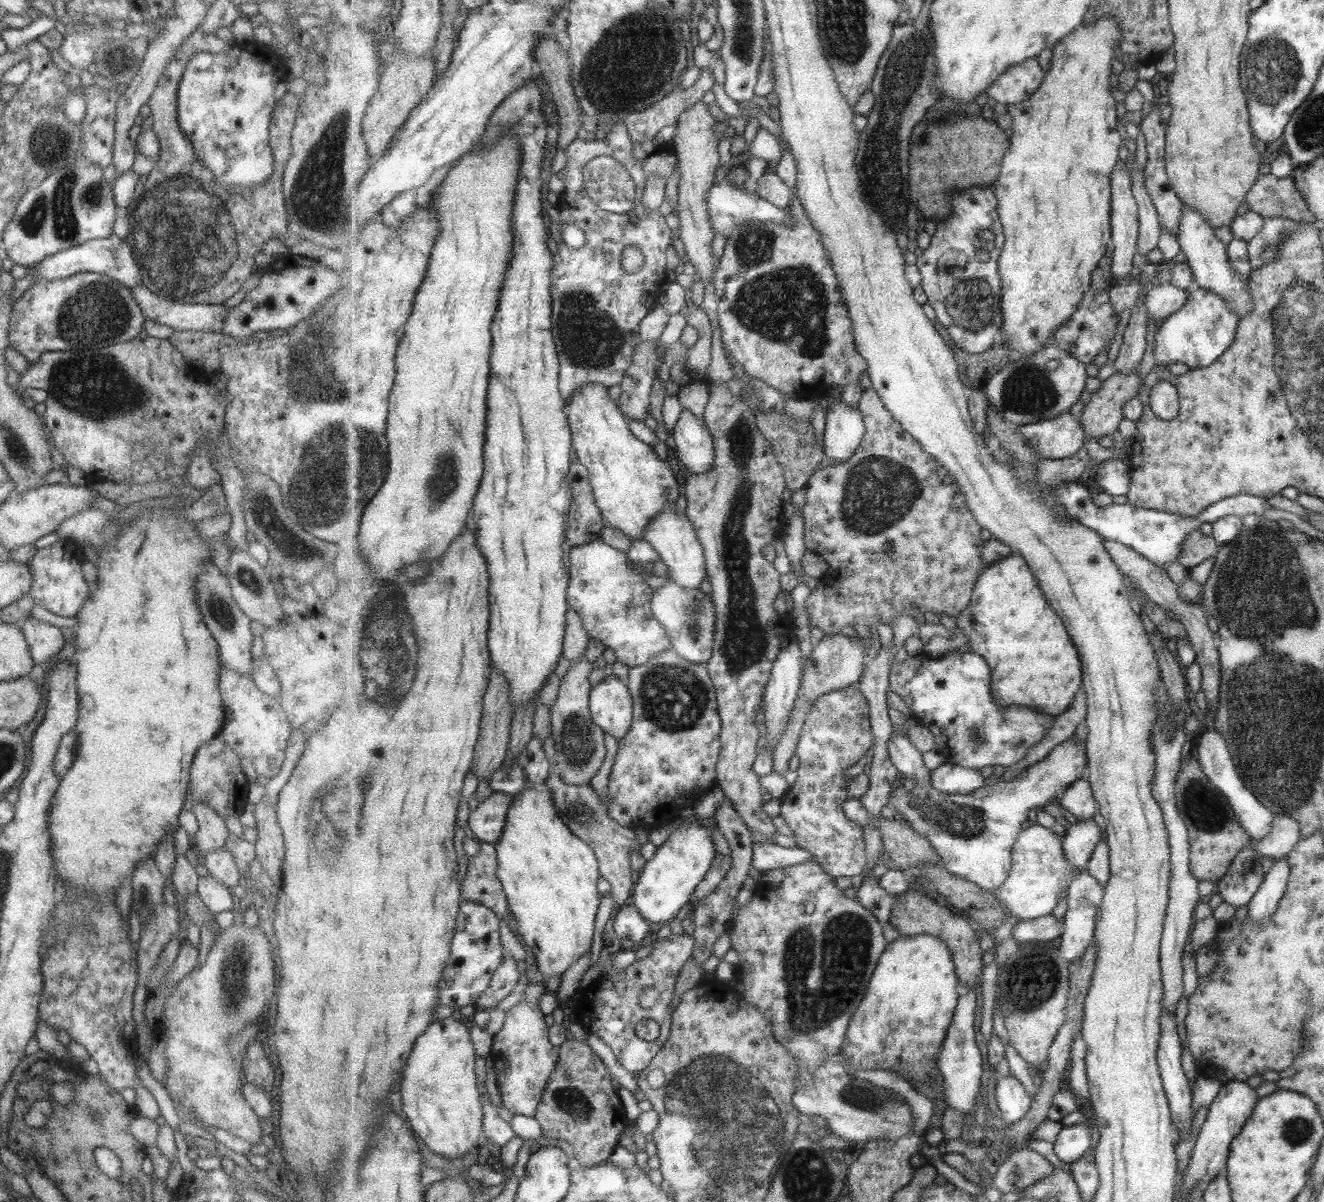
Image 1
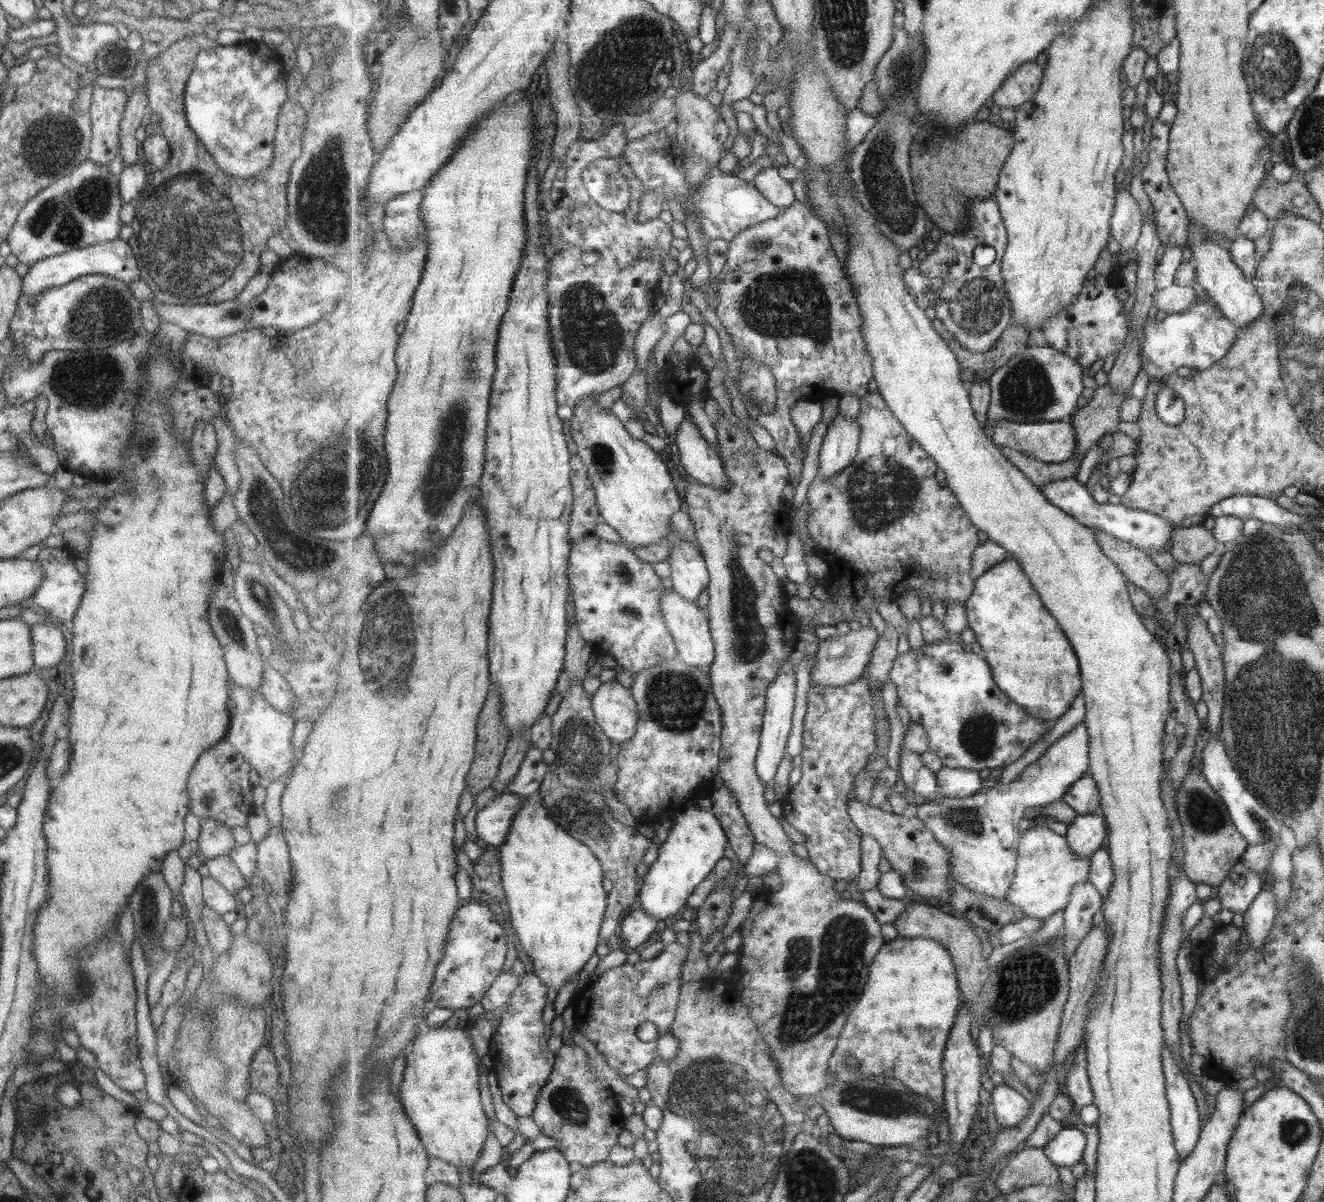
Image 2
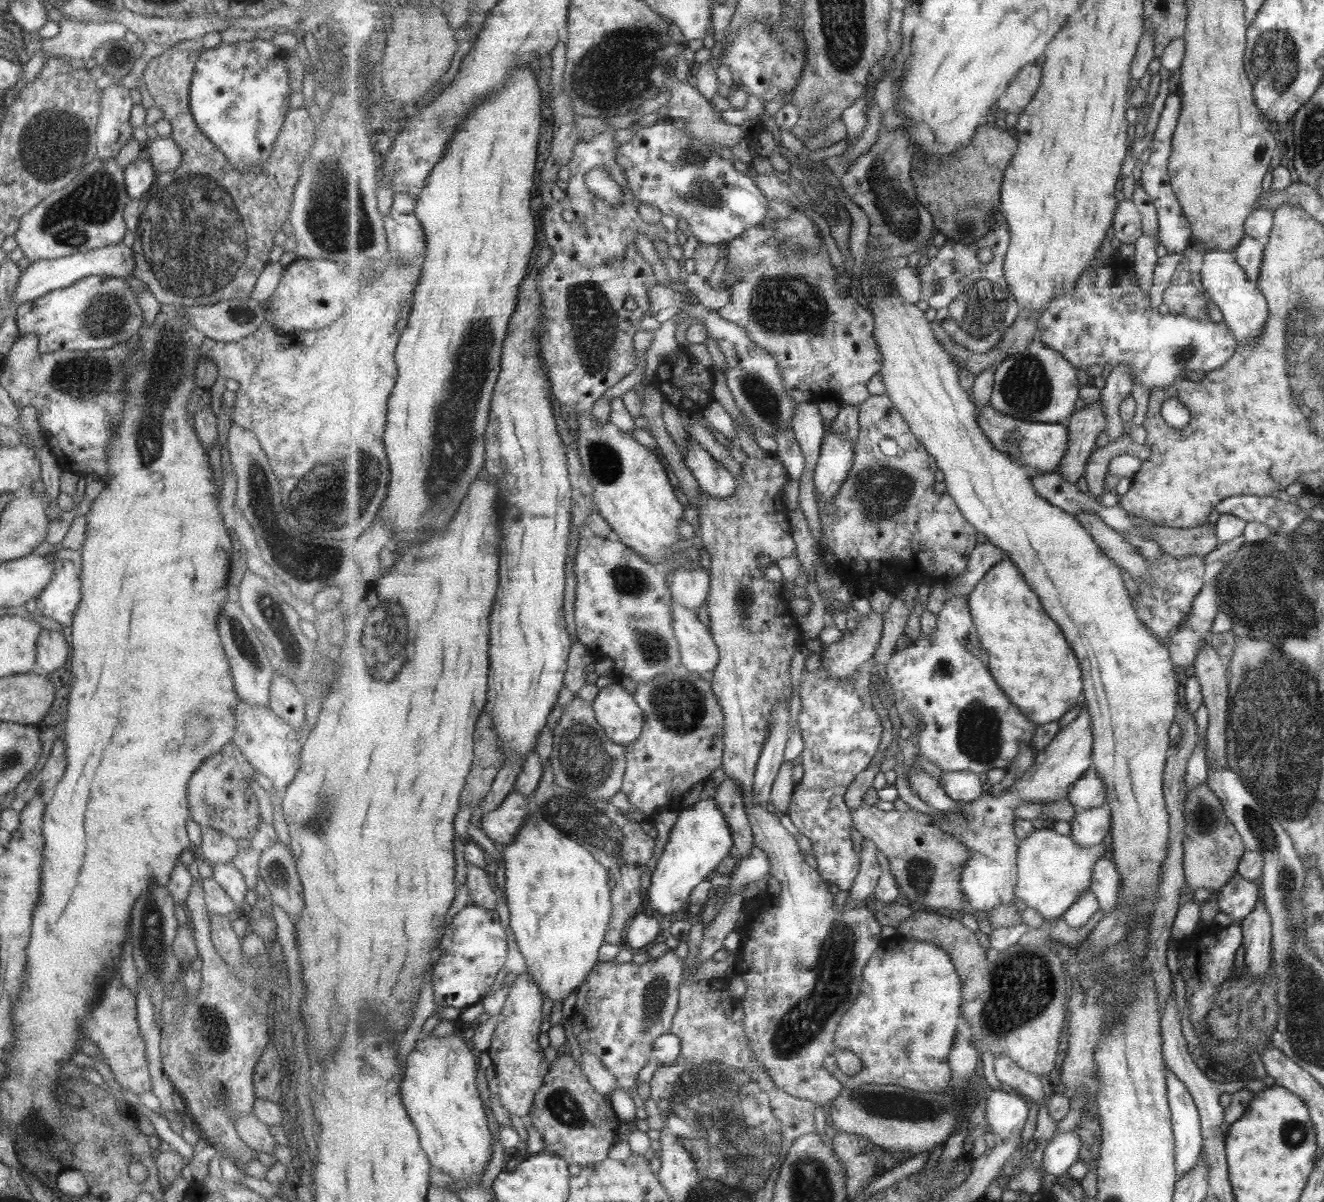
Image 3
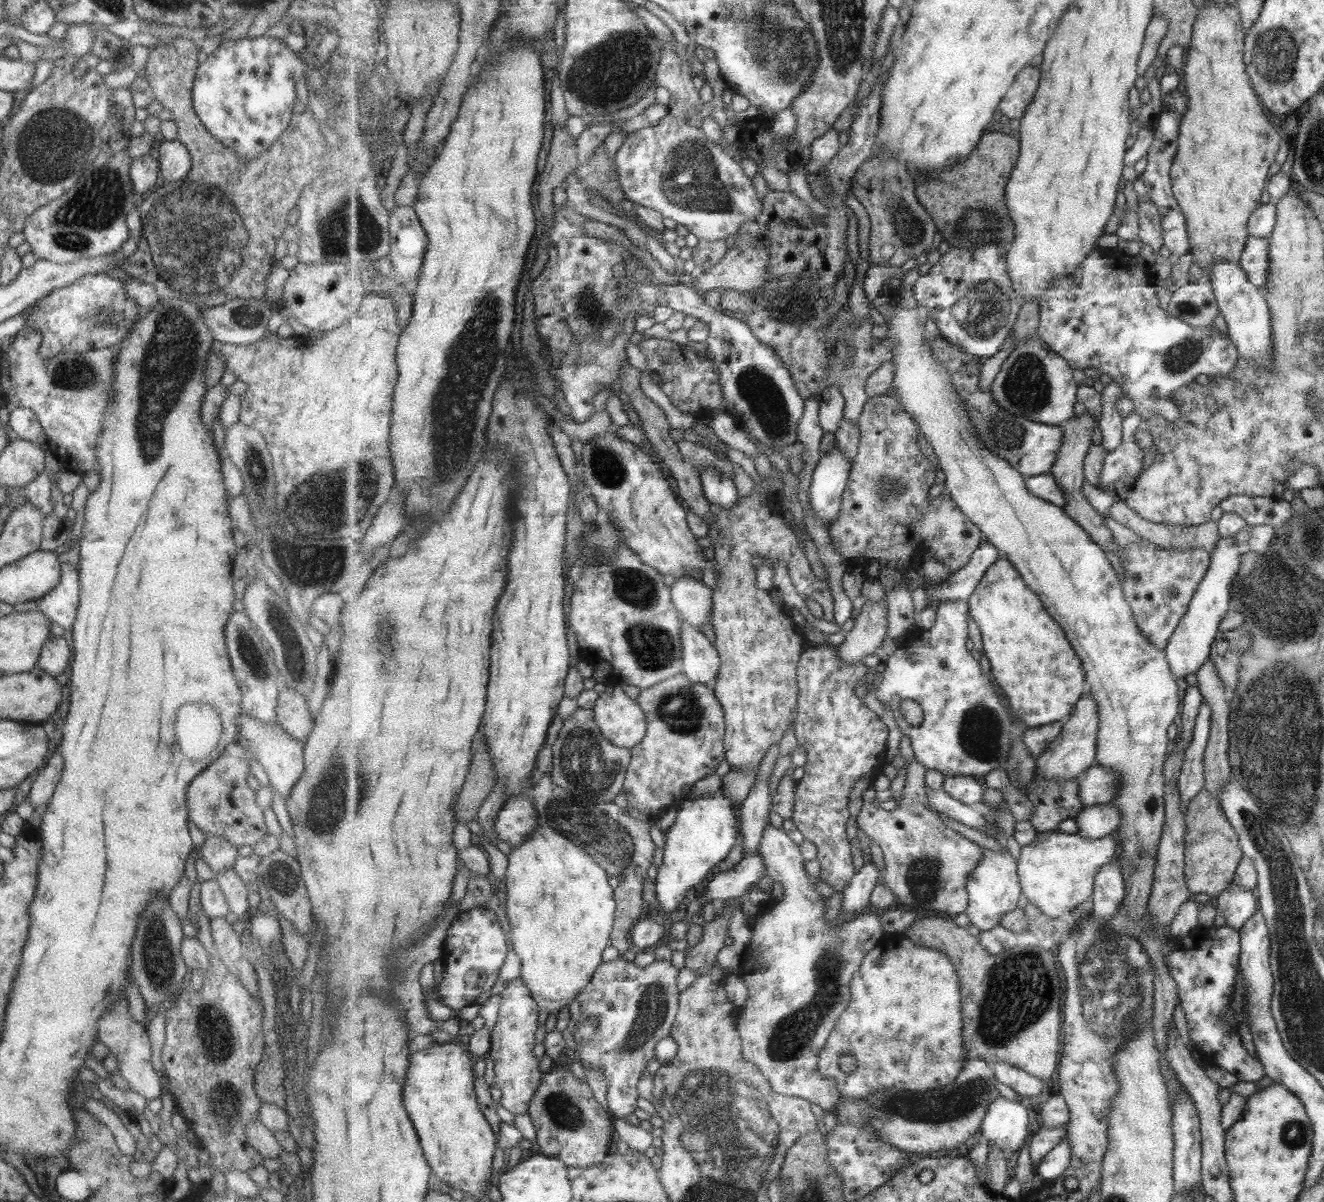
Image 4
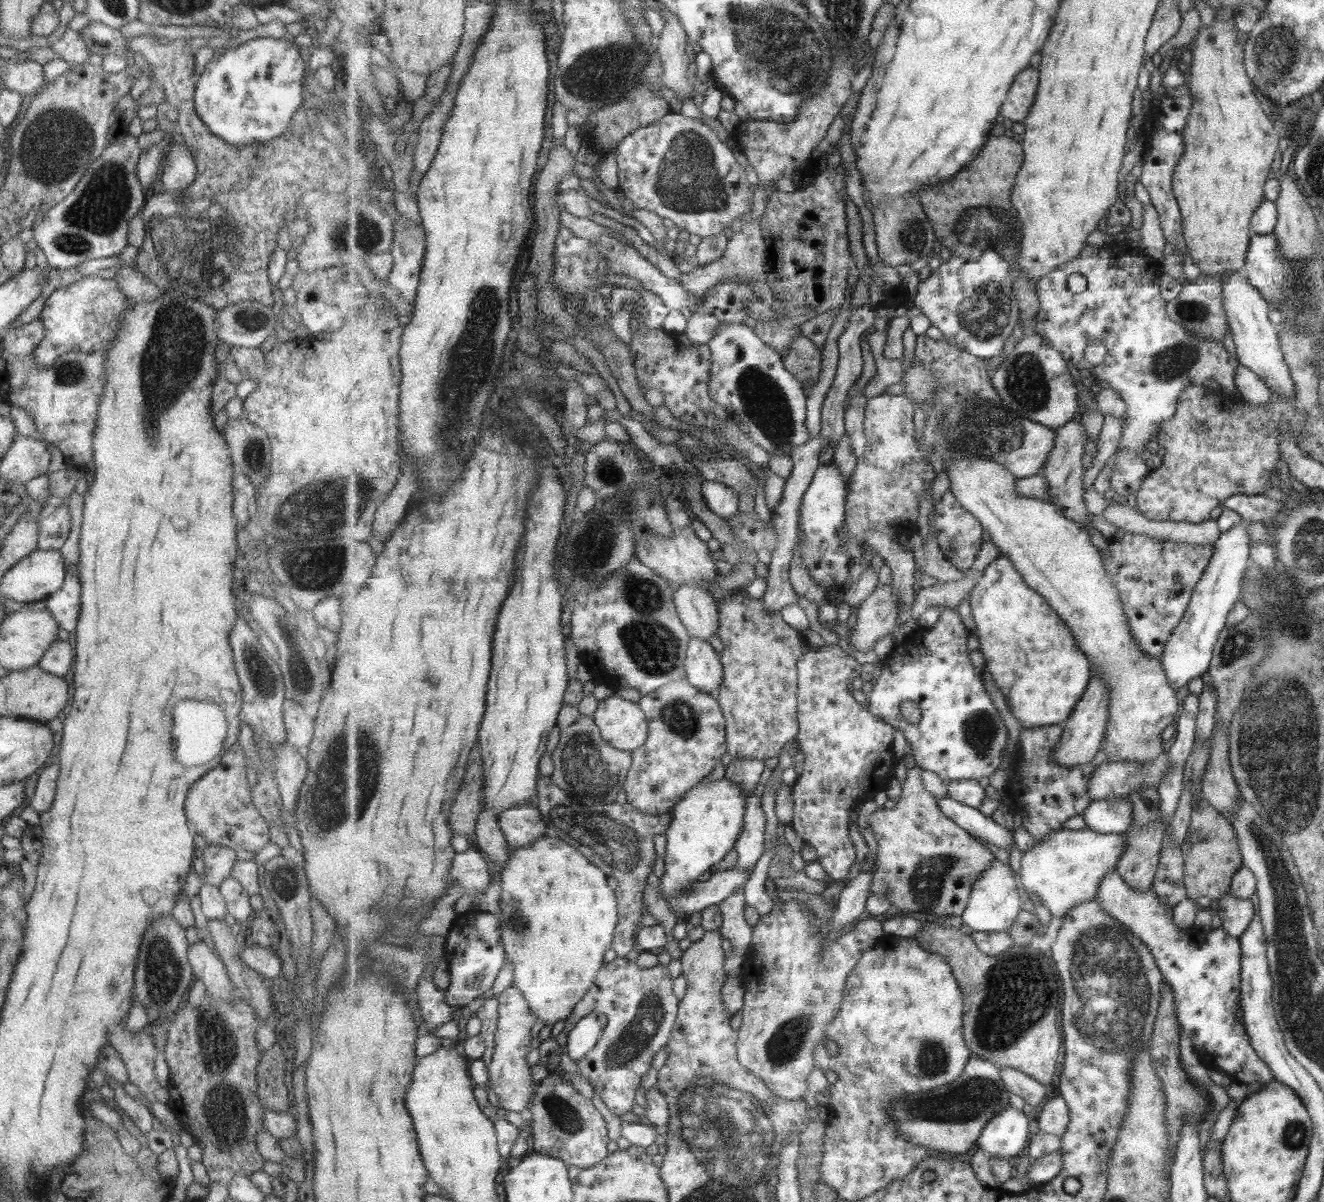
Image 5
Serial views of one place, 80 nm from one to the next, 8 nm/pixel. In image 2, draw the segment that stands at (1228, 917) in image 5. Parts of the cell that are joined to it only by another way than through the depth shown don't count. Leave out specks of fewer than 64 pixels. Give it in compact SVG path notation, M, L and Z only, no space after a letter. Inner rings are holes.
M1240 858L1238 863L1230 869L1226 878L1217 886L1220 908L1235 914L1244 913L1263 884L1259 873L1245 868Z

